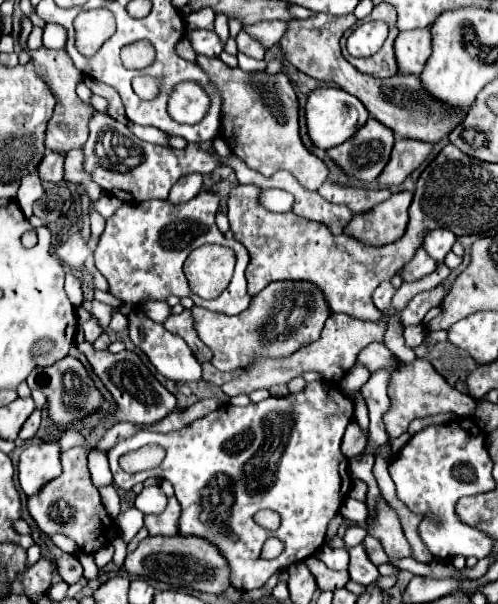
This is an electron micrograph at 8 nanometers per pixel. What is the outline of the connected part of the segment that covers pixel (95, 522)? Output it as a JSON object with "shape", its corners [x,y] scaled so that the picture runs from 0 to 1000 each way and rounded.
{"shape":[[[147,740],[131,747],[122,753],[127,783],[102,800],[94,800],[82,810],[82,820],[58,823],[54,843],[58,843],[58,853],[70,859],[74,873],[90,886],[102,889],[110,882],[127,882],[139,892],[147,892],[167,916],[191,916],[203,906],[215,906],[227,896],[227,889],[235,889],[239,879],[207,839],[199,813],[183,800],[183,786],[175,776],[175,753],[179,753],[179,743],[167,743],[167,740]]]}

